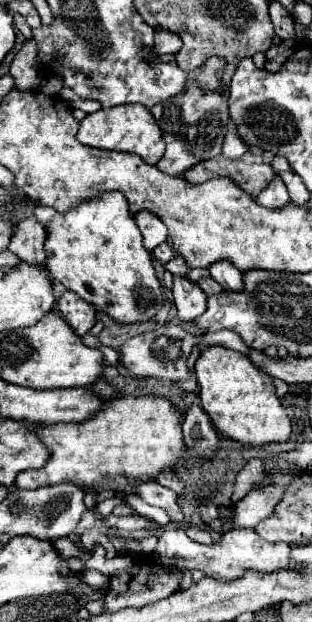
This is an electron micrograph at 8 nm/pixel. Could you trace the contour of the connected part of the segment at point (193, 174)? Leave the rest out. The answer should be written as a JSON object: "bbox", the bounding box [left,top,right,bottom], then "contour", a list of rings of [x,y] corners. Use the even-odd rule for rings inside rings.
{"bbox":[185,153,277,197],"contour":[[[245,153],[239,159],[225,159],[223,155],[207,159],[187,171],[185,179],[191,183],[203,183],[215,175],[233,179],[243,191],[257,197],[259,191],[263,191],[263,187],[267,187],[267,183],[271,183],[277,173],[269,163],[257,163],[255,157],[249,157],[249,153]]]}

